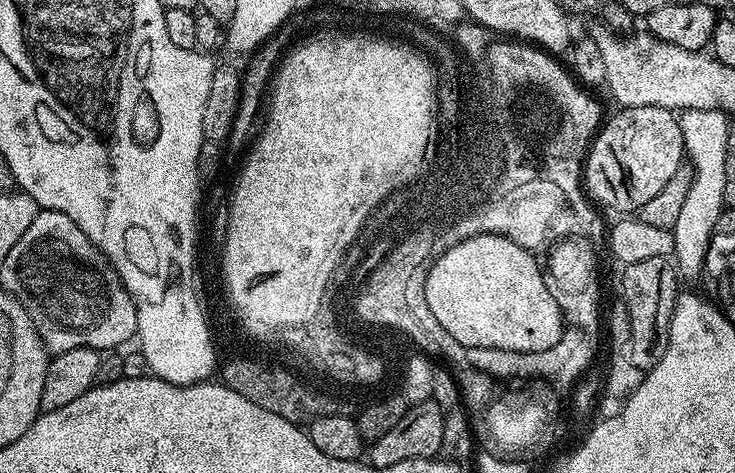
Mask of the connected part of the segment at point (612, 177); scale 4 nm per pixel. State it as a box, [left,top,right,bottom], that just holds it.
[582,106,685,214]

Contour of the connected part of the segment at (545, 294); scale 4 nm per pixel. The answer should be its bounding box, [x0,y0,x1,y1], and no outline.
[425,236,566,354]

